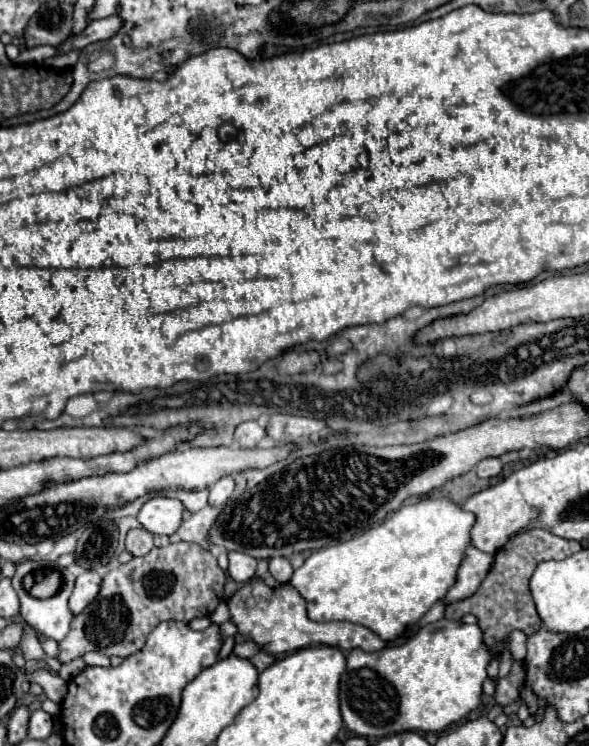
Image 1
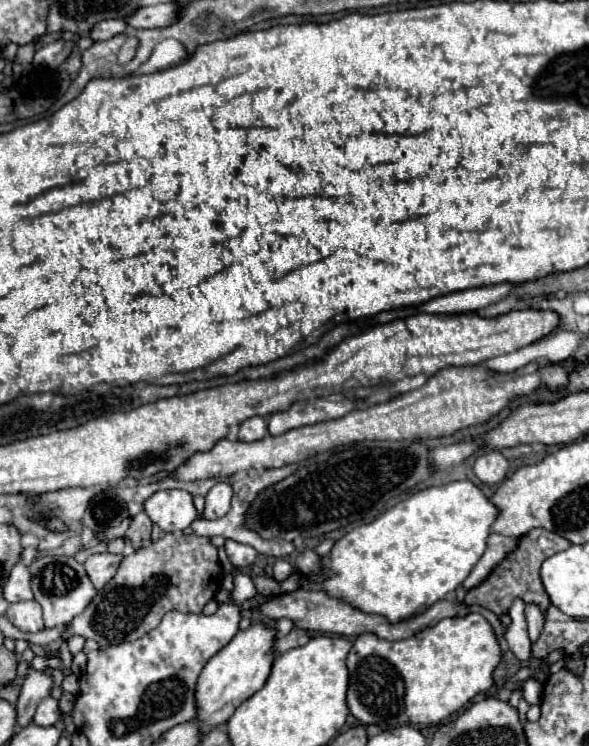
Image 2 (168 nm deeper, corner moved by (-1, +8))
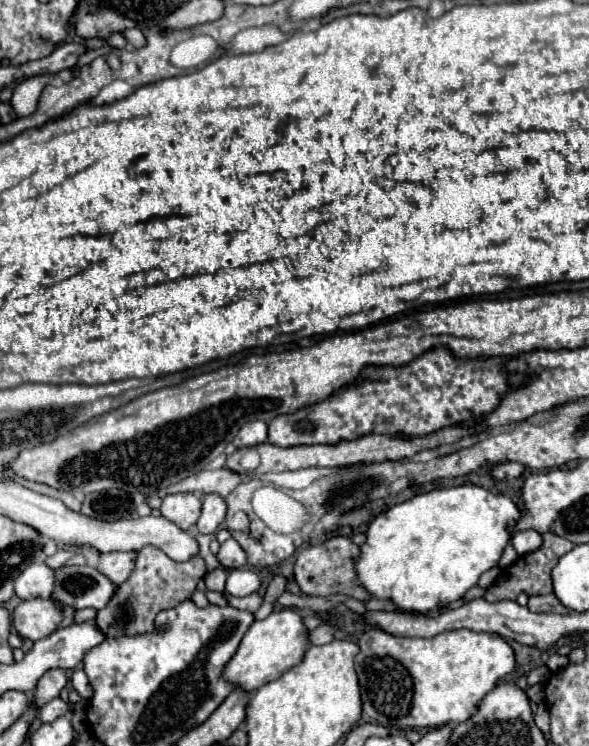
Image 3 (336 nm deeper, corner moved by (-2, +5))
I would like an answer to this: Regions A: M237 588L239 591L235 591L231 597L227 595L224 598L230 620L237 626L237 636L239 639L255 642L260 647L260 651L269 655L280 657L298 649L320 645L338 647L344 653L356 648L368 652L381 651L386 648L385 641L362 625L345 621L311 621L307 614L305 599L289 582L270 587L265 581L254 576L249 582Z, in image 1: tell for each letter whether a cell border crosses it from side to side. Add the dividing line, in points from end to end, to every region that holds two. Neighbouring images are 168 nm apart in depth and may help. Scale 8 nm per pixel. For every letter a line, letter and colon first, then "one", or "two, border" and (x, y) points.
A: one

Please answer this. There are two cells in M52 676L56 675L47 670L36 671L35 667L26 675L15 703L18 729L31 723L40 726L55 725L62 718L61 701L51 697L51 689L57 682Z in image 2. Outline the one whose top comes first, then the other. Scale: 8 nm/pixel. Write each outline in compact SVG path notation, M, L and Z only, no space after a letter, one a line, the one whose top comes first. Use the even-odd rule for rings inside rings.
M35 667L26 675L20 689L20 696L15 703L18 729L31 724L38 704L46 697L51 696L51 689L57 682L57 679L54 680L52 676L56 675L47 670L36 671Z
M51 696L46 697L38 704L32 723L40 726L55 725L63 716L63 711L60 713L60 704L61 701Z

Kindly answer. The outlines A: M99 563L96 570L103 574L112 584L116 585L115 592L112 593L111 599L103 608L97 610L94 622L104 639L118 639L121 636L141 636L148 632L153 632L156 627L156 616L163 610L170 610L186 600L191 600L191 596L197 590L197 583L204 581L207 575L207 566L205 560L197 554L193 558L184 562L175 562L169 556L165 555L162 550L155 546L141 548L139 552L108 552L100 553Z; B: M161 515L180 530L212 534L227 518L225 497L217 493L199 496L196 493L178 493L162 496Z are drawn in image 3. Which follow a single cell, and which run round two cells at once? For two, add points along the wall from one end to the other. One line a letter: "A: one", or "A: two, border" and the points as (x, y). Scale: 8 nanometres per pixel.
A: two, border (136, 553), (131, 571), (125, 579), (116, 585)
B: two, border (201, 496), (200, 513), (194, 523), (194, 529)

